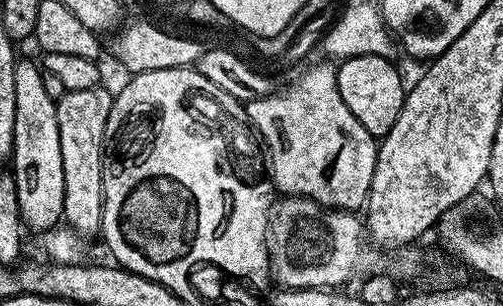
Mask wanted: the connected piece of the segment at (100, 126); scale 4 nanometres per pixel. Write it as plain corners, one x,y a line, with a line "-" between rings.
105,86
67,91
63,99
57,100
56,121
60,125
60,157
64,157
64,209
62,219
65,226
80,237
97,236
102,229
104,217
104,177
102,156
106,145
106,122
114,104
114,95
106,92

